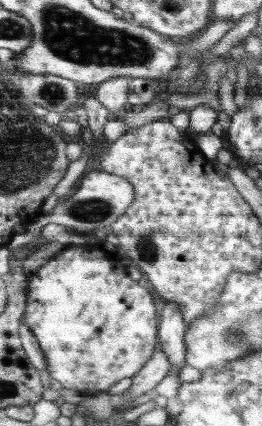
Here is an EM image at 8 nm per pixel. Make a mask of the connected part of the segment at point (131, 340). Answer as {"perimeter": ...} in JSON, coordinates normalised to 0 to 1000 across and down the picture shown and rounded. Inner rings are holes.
{"perimeter":[[[309,573],[256,575],[225,596],[195,603],[179,617],[164,620],[137,638],[115,643],[107,664],[107,685],[99,690],[99,754],[103,768],[118,772],[118,782],[141,796],[153,819],[179,845],[179,878],[176,885],[218,890],[237,908],[256,913],[282,913],[328,930],[363,930],[385,920],[408,918],[427,904],[439,904],[473,885],[504,887],[531,869],[546,866],[546,857],[588,831],[592,805],[599,805],[599,725],[584,711],[576,688],[531,664],[515,664],[485,641],[477,641],[477,624],[454,617],[454,608],[431,603],[431,594],[370,575]]]}

